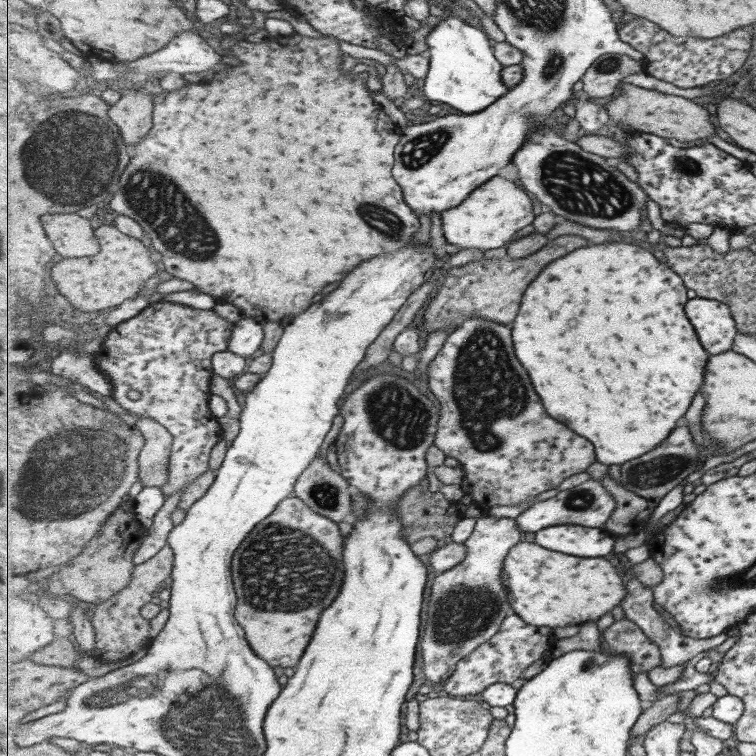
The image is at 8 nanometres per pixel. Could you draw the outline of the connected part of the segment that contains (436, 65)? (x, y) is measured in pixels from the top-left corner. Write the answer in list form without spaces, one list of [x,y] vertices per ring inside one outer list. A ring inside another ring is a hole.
[[[459,8],[447,10],[448,13],[426,38],[430,69],[424,78],[424,95],[439,104],[450,105],[466,115],[478,113],[511,92],[502,77],[505,66],[497,60],[495,48],[491,46],[485,31],[466,23]]]

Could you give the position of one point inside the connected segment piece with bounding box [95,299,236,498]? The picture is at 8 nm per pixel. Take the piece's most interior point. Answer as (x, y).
(165, 353)

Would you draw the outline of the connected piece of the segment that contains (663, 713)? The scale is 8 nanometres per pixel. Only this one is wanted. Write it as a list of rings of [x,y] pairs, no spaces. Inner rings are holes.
[[[673,694],[646,706],[636,727],[633,728],[632,737],[647,735],[655,726],[665,722],[669,718],[669,714],[677,712],[679,704],[681,704],[681,695]]]

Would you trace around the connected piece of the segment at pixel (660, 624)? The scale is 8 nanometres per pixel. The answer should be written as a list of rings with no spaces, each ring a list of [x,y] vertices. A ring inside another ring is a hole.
[[[633,577],[633,580],[629,582],[627,588],[629,588],[629,596],[627,596],[627,600],[623,602],[623,610],[627,612],[625,616],[627,619],[636,622],[644,629],[653,642],[660,645],[660,651],[662,652],[663,657],[663,665],[661,666],[663,668],[674,668],[675,666],[685,664],[687,661],[691,660],[693,656],[697,656],[703,651],[720,645],[727,638],[727,635],[724,632],[723,634],[719,634],[719,636],[703,638],[703,640],[686,637],[683,633],[679,632],[679,630],[673,628],[673,626],[669,626],[669,622],[661,616],[661,612],[655,610],[656,598],[652,587],[643,584],[637,577]]]

